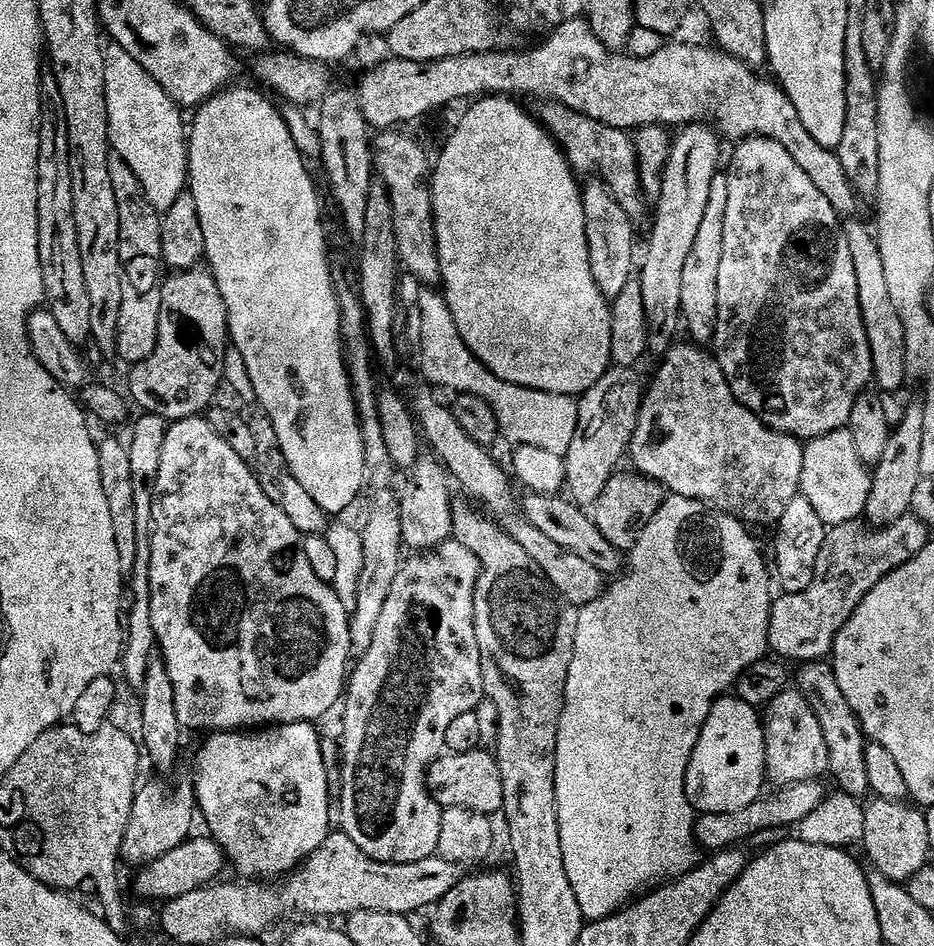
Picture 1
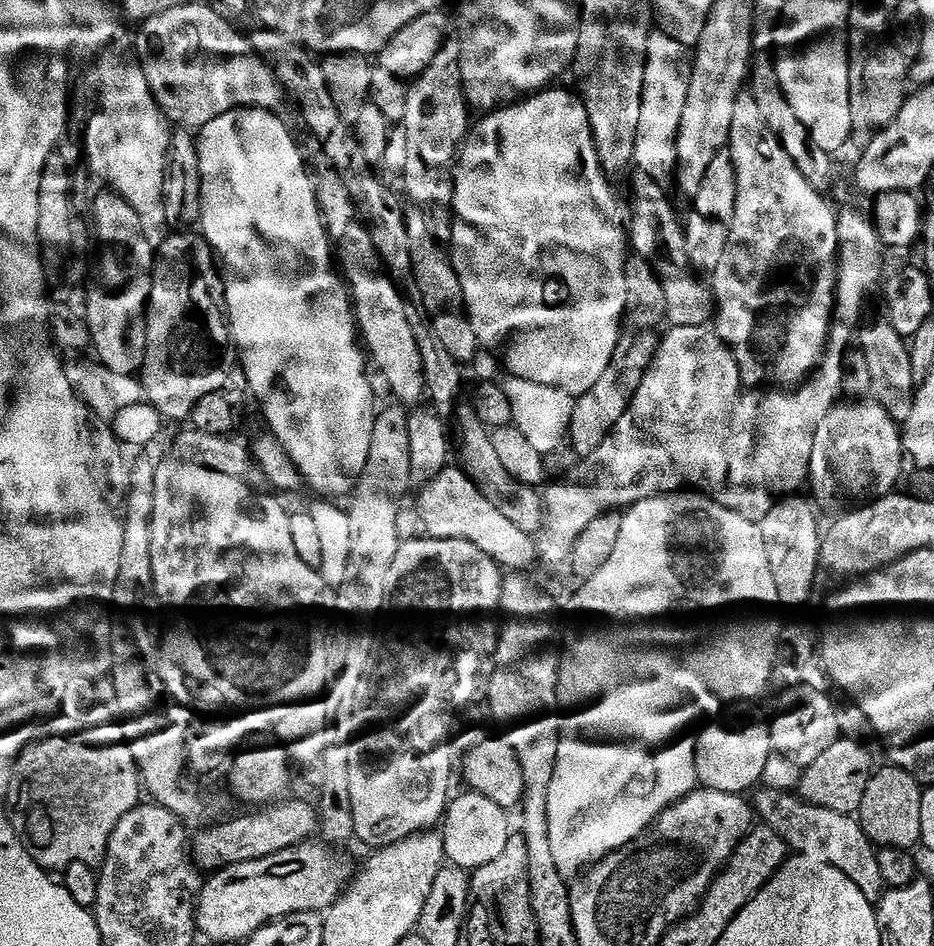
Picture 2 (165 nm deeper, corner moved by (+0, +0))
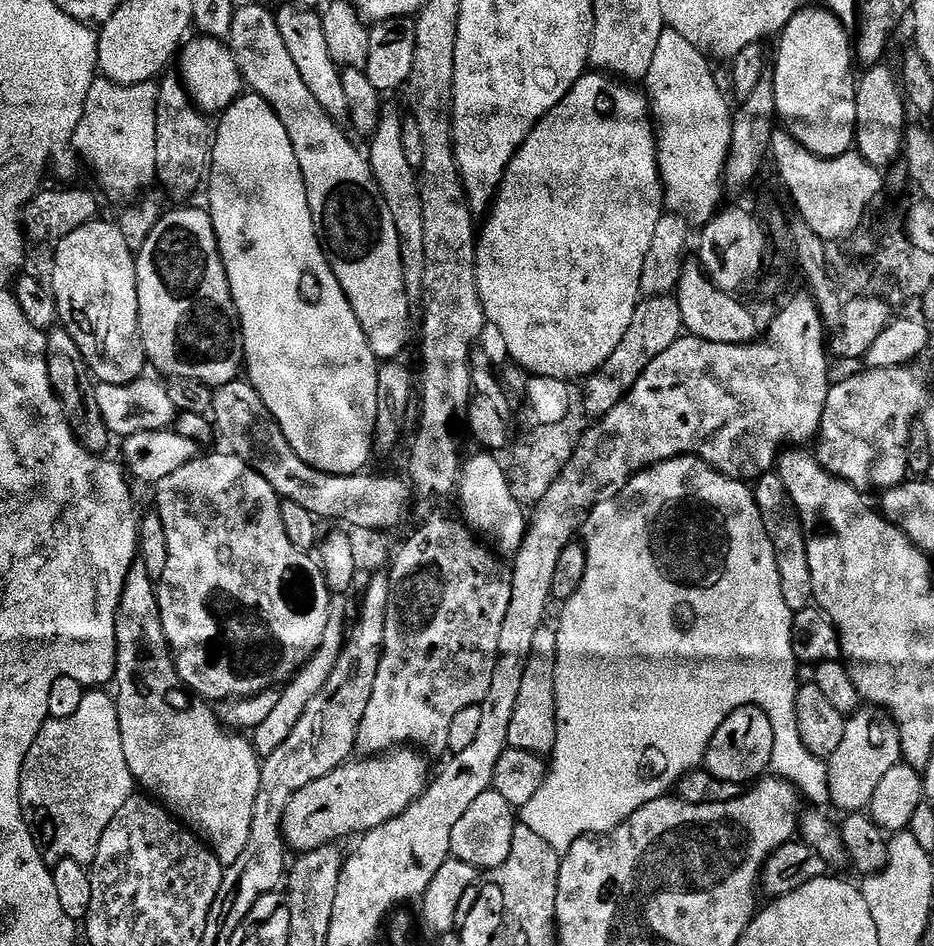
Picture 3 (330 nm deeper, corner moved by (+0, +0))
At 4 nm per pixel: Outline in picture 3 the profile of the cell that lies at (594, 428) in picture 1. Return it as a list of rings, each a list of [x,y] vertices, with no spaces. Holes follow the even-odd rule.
[[[675,295],[641,299],[634,310],[634,322],[630,322],[630,330],[626,330],[622,342],[618,342],[614,354],[606,358],[604,365],[587,377],[585,384],[588,385],[582,388],[584,406],[589,417],[599,418],[610,414],[610,410],[614,410],[614,406],[618,406],[618,402],[622,402],[626,394],[630,394],[634,382],[642,378],[646,366],[650,366],[650,362],[654,362],[654,358],[662,354],[662,350],[670,350],[670,346],[674,346],[683,332],[682,310],[678,310]]]

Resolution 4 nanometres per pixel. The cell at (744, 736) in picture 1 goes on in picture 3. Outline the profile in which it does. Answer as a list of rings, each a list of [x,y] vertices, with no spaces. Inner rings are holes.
[[[739,708],[731,712],[713,734],[703,767],[722,782],[748,786],[771,769],[773,754],[774,726],[770,726],[770,718],[760,708]]]

